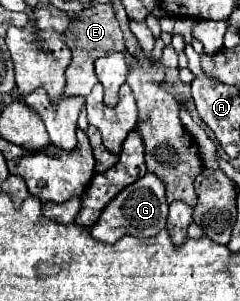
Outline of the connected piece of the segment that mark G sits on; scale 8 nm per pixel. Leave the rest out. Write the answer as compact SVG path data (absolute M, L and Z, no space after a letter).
M144 174L138 182L126 186L102 212L100 222L90 228L90 234L96 240L106 244L118 242L122 236L136 236L136 238L154 238L160 230L166 228L168 216L168 202L164 184L154 174Z

